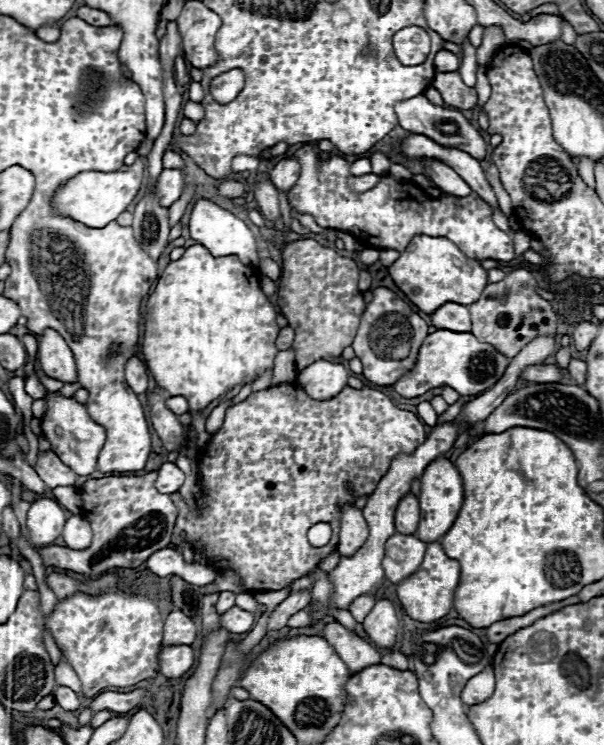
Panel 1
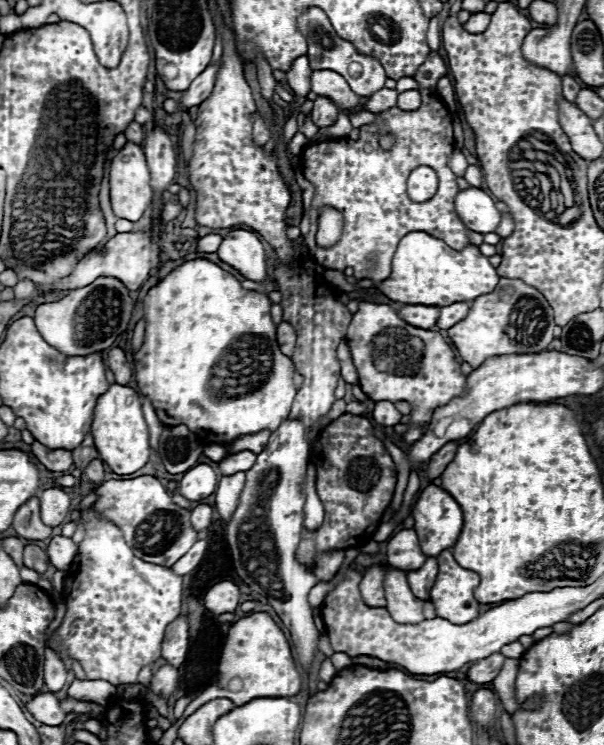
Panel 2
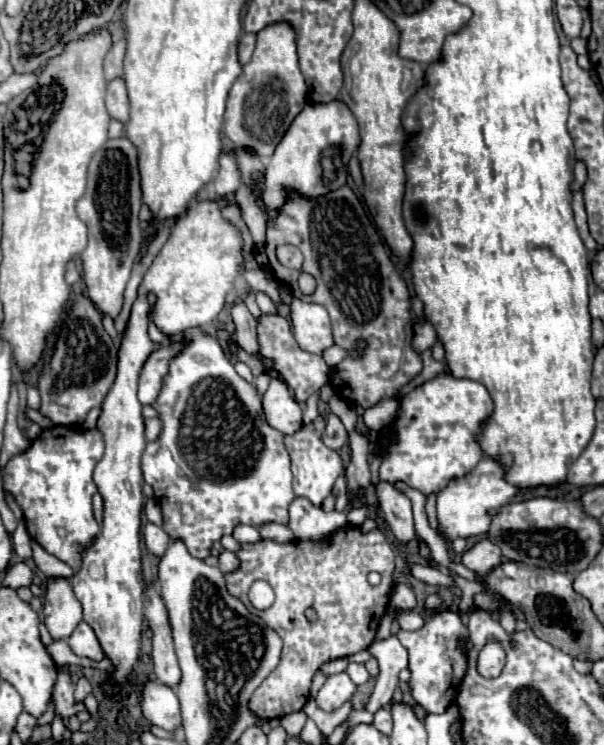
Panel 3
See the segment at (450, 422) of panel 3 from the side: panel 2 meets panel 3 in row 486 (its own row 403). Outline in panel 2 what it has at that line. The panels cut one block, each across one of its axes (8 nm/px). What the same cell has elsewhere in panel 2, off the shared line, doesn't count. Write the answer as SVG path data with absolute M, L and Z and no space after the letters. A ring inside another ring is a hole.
M360 302L348 328L348 346L358 370L360 386L370 400L410 402L410 426L428 424L432 412L454 396L464 394L466 376L460 372L454 350L434 330L422 330L406 324L388 304ZM458 368L458 372L456 372Z

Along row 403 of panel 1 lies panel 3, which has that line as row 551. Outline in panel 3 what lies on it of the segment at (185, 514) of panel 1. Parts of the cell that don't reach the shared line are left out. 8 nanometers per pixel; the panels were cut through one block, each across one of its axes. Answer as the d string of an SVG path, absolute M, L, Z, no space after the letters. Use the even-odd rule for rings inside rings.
M346 526L328 544L302 540L276 544L262 540L258 544L244 544L238 558L240 568L226 574L228 592L242 600L250 612L260 616L268 628L278 632L284 642L280 664L252 694L250 710L258 718L282 718L304 708L312 676L322 664L352 656L372 644L392 592L394 552L380 530L360 534L358 528ZM370 572L378 572L382 576L378 586L368 582ZM254 580L266 580L274 588L276 600L272 608L252 608L248 590ZM308 608L316 610L314 622L306 618Z

